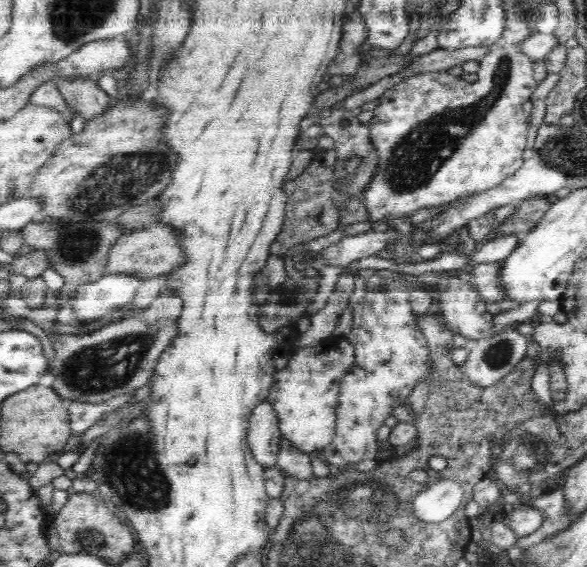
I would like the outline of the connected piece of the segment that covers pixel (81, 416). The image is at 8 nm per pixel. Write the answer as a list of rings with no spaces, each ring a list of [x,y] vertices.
[[[132,391],[132,393],[124,393],[124,395],[118,395],[118,397],[114,397],[114,399],[96,405],[80,403],[79,401],[68,401],[67,408],[69,418],[71,419],[71,435],[81,435],[90,424],[96,425],[103,414],[126,407],[131,401],[133,394],[134,391]]]

